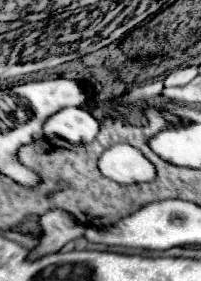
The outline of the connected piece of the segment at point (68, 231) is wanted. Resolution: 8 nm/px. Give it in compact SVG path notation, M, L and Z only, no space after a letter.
M50 209L40 217L42 225L42 245L32 249L32 259L38 259L46 253L60 251L70 239L82 237L86 227L82 223L76 223L76 219L62 209Z

